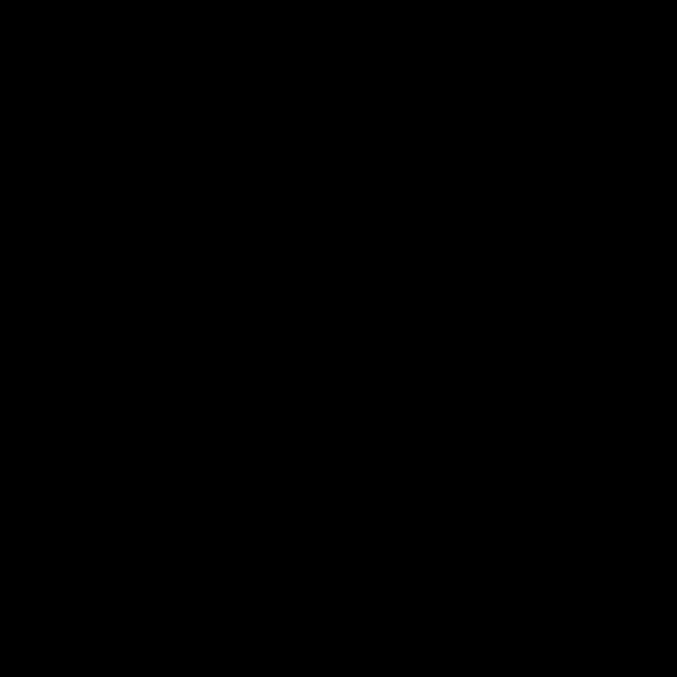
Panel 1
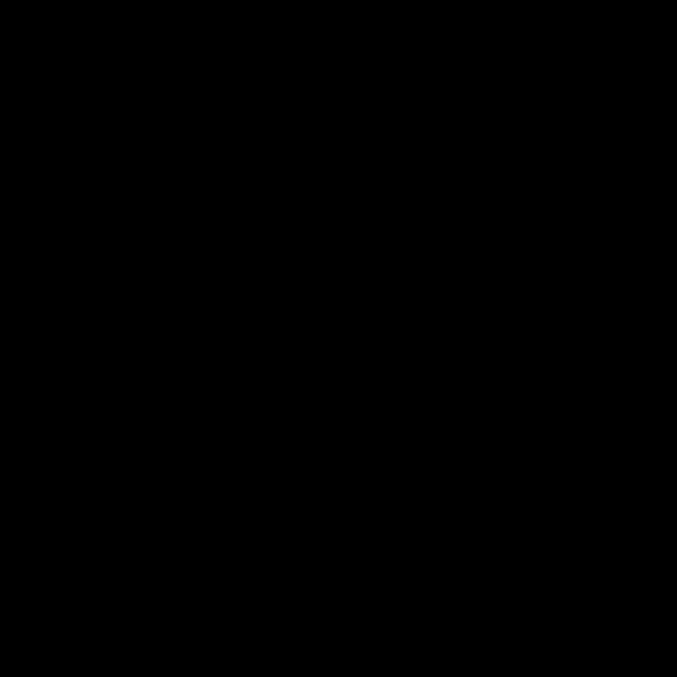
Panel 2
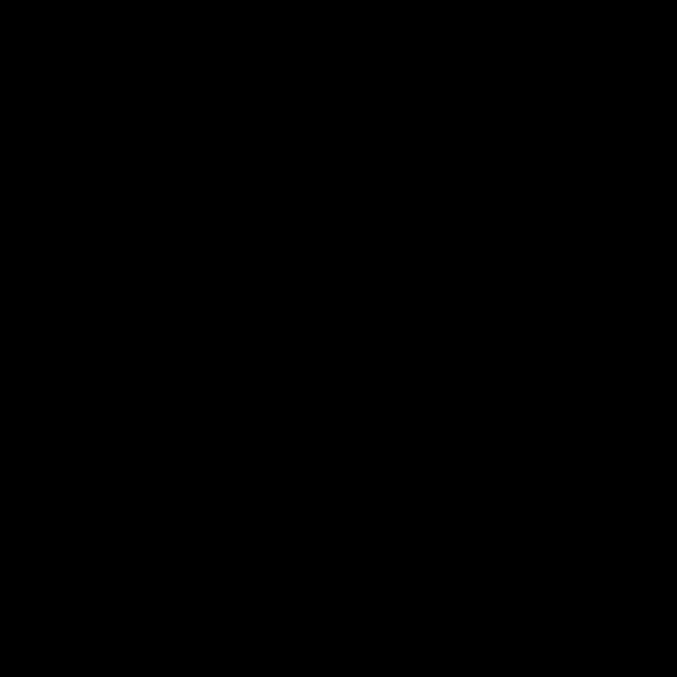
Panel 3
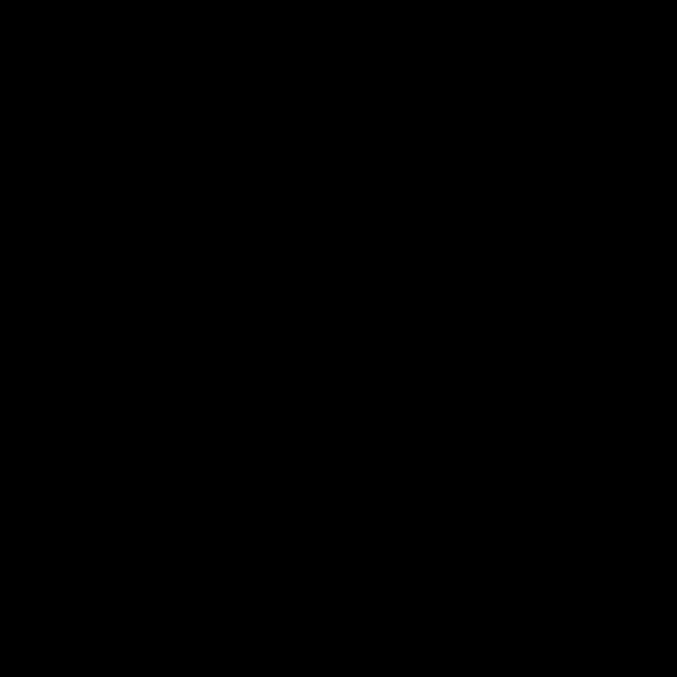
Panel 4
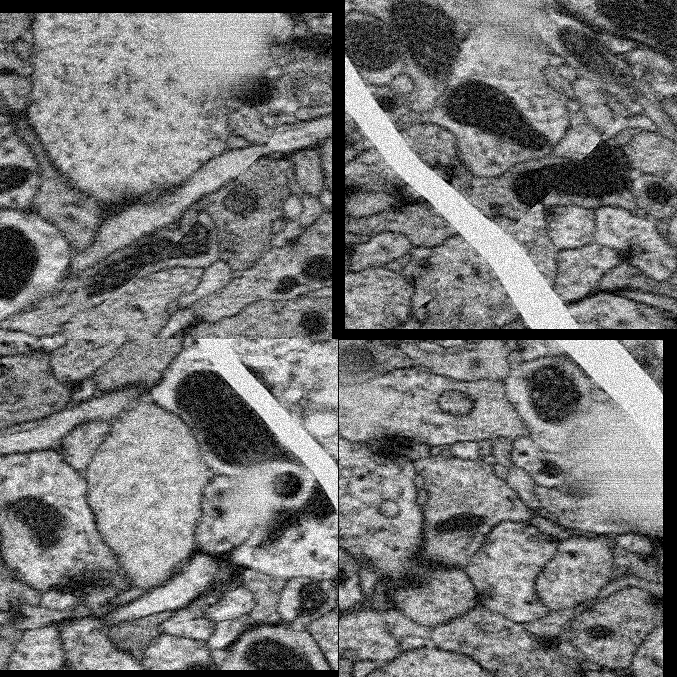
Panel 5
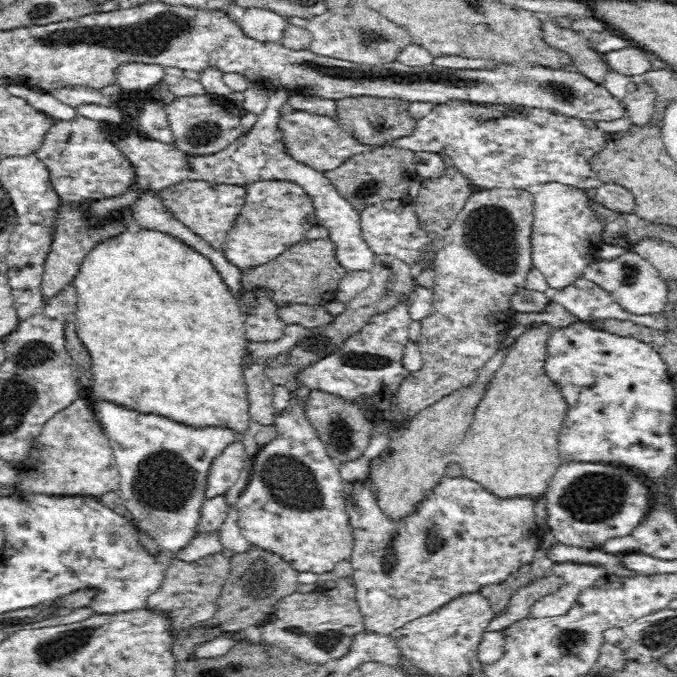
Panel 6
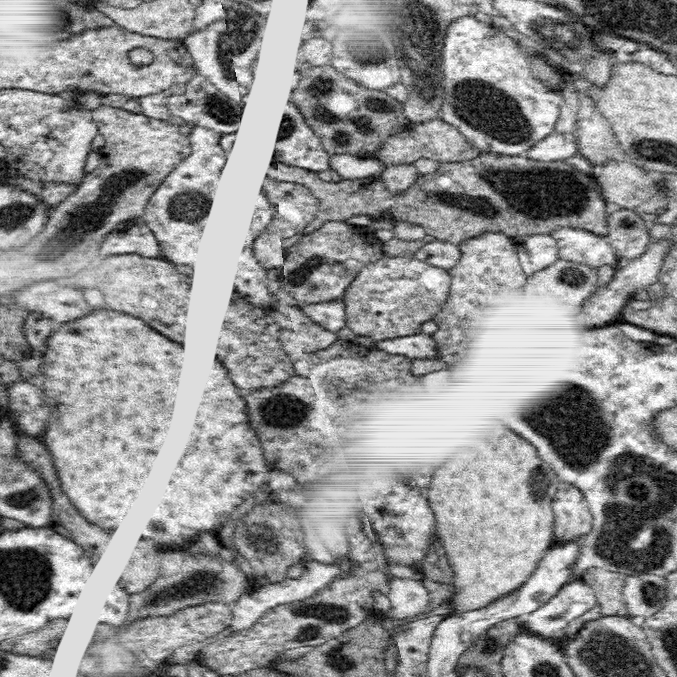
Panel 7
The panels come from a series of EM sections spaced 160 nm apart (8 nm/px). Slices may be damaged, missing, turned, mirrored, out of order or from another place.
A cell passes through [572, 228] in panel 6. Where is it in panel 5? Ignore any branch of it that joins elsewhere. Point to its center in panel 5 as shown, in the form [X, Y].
[570, 228]

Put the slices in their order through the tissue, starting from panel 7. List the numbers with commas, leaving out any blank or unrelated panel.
7, 5, 6

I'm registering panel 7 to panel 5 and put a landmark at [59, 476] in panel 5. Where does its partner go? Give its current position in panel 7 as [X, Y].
[412, 479]

